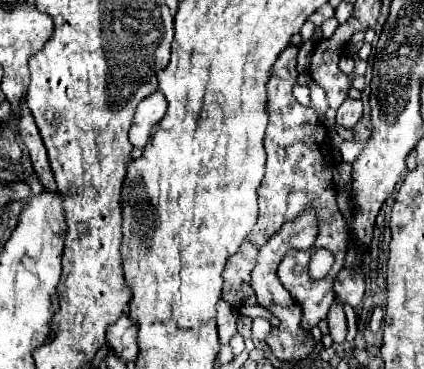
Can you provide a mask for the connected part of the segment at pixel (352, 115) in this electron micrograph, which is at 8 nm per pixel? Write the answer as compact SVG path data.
M345 99L341 103L341 107L337 109L337 115L335 115L335 121L337 125L343 125L347 129L351 129L363 115L363 105L359 99Z

